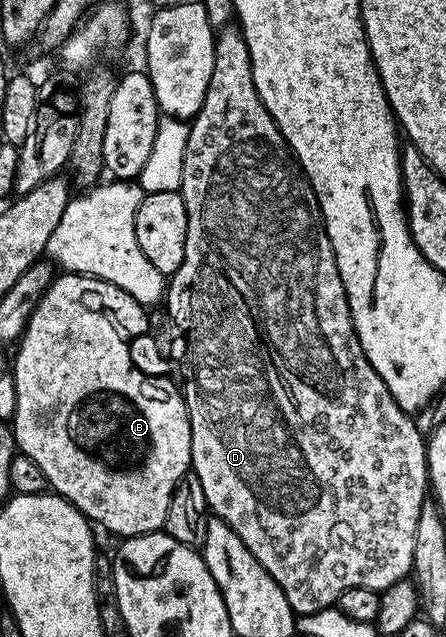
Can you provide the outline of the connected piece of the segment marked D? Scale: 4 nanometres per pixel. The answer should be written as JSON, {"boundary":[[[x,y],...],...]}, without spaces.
{"boundary":[[[228,26],[222,29],[215,38],[213,78],[209,78],[209,90],[205,94],[205,102],[201,106],[199,113],[195,115],[194,120],[190,121],[187,129],[185,158],[183,159],[183,186],[181,189],[183,201],[185,202],[185,210],[187,211],[185,258],[181,262],[179,269],[175,271],[174,276],[170,277],[169,287],[165,293],[165,303],[167,302],[167,310],[165,312],[168,317],[175,318],[186,337],[185,366],[187,366],[187,381],[182,381],[181,391],[184,400],[187,402],[187,413],[189,414],[189,422],[191,423],[190,471],[201,482],[201,490],[205,490],[205,498],[207,499],[210,515],[224,520],[233,530],[233,534],[237,534],[237,538],[241,538],[241,542],[245,542],[245,546],[249,546],[249,554],[253,554],[253,558],[257,558],[257,562],[261,562],[261,566],[265,566],[265,570],[273,578],[273,582],[277,582],[277,586],[281,586],[285,598],[289,598],[289,606],[292,610],[298,615],[303,616],[311,615],[314,612],[321,611],[323,608],[332,607],[338,601],[342,592],[349,590],[353,586],[365,586],[369,590],[382,594],[386,592],[389,586],[393,586],[399,580],[406,580],[412,575],[413,538],[417,538],[417,518],[421,518],[421,506],[423,505],[423,501],[428,499],[429,496],[429,477],[427,474],[427,442],[424,433],[419,433],[418,426],[411,421],[414,419],[408,413],[403,412],[401,406],[397,406],[393,394],[389,394],[385,382],[381,382],[377,370],[373,370],[369,358],[365,358],[365,350],[361,350],[361,342],[355,333],[353,318],[349,310],[349,302],[345,294],[345,286],[341,282],[341,274],[337,270],[335,251],[327,237],[327,231],[323,225],[323,215],[319,209],[315,191],[313,191],[311,185],[307,183],[306,179],[301,175],[300,169],[294,163],[283,162],[283,156],[288,151],[287,141],[279,133],[279,127],[273,122],[269,110],[263,105],[255,89],[251,59],[249,58],[249,46],[245,42],[243,33],[235,26]]]}

